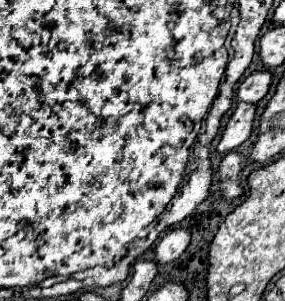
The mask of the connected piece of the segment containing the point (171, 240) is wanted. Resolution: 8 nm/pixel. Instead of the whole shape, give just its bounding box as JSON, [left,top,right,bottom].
[155,228,191,264]

